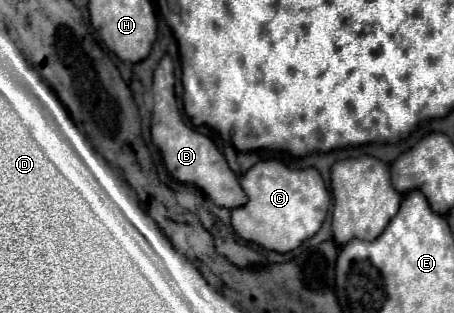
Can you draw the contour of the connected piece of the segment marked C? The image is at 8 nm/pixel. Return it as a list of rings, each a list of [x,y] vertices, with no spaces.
[[[264,160],[254,164],[240,182],[248,194],[248,204],[232,210],[232,226],[242,240],[286,254],[320,230],[330,206],[330,194],[316,168],[290,170],[278,160]]]

